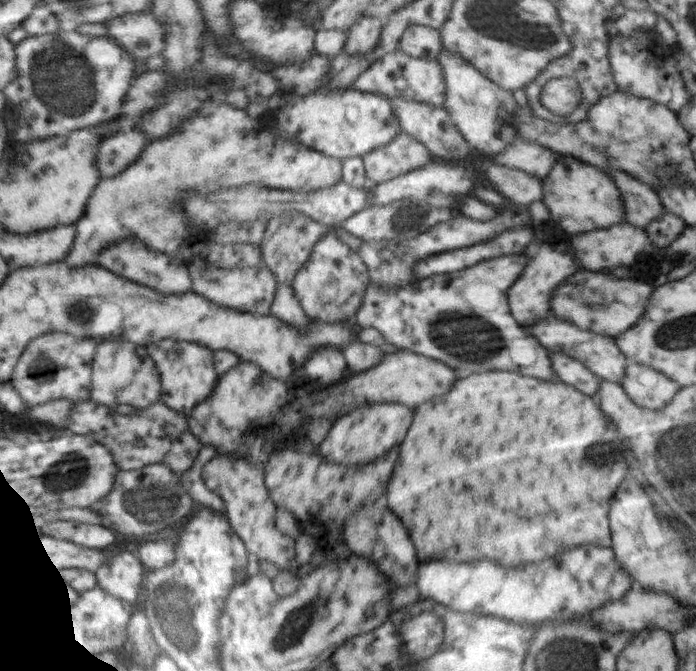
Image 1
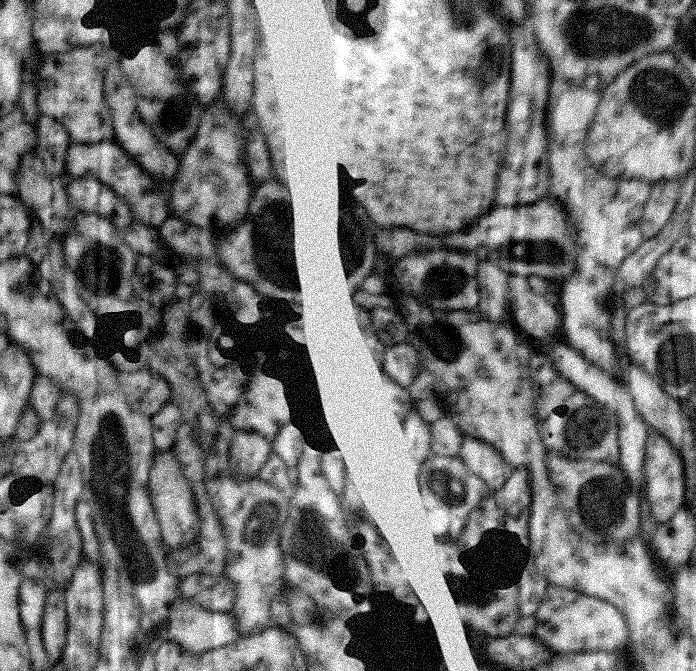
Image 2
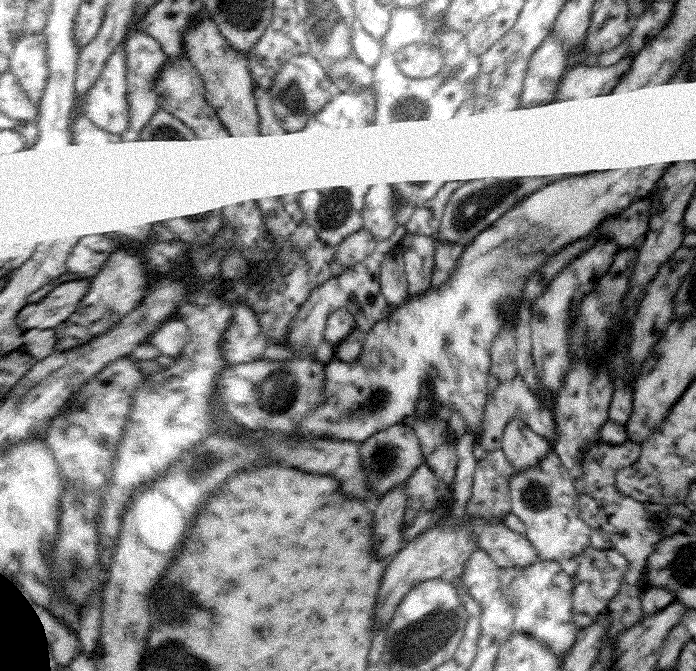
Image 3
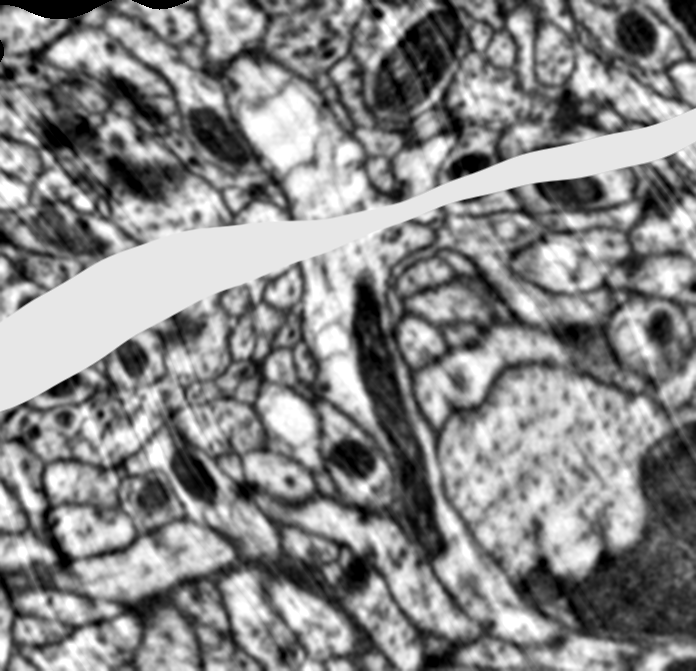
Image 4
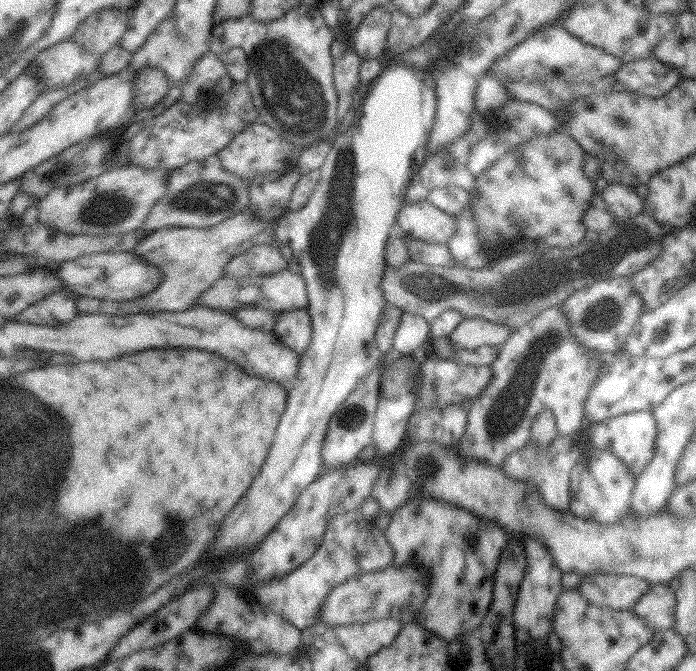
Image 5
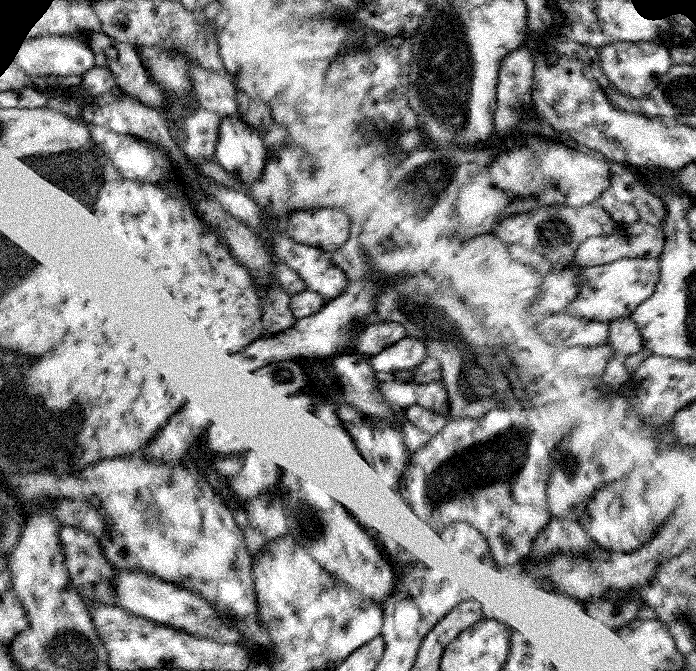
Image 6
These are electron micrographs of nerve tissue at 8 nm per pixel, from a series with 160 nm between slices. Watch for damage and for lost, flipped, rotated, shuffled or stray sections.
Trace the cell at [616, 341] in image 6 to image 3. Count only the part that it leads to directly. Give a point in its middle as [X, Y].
[372, 18]

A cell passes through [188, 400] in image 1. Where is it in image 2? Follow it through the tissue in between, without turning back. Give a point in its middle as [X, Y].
[449, 489]

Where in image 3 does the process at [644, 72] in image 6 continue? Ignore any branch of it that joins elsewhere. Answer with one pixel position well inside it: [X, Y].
[576, 87]

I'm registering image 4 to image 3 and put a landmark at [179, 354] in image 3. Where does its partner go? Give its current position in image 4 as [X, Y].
[326, 545]

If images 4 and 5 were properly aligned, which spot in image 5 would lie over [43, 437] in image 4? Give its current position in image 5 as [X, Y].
[663, 394]

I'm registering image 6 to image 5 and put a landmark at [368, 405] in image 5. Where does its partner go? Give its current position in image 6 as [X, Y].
[310, 380]

